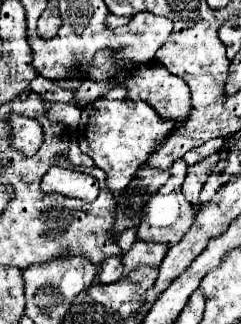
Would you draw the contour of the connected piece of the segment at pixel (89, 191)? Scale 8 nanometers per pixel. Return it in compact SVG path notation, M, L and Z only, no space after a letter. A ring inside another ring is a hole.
M52 166L42 178L42 190L60 192L65 196L91 202L97 198L100 187L96 178L84 172L62 168L62 166ZM56 184L62 184L62 186L56 186Z

